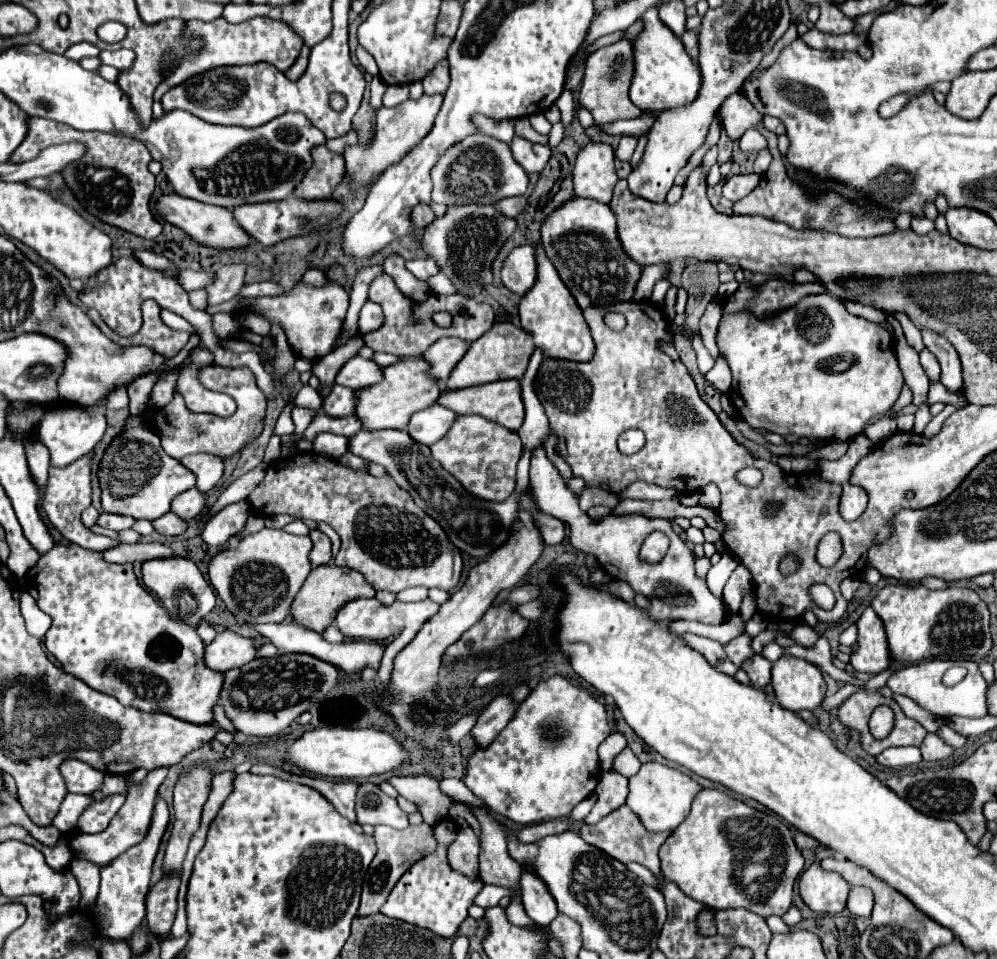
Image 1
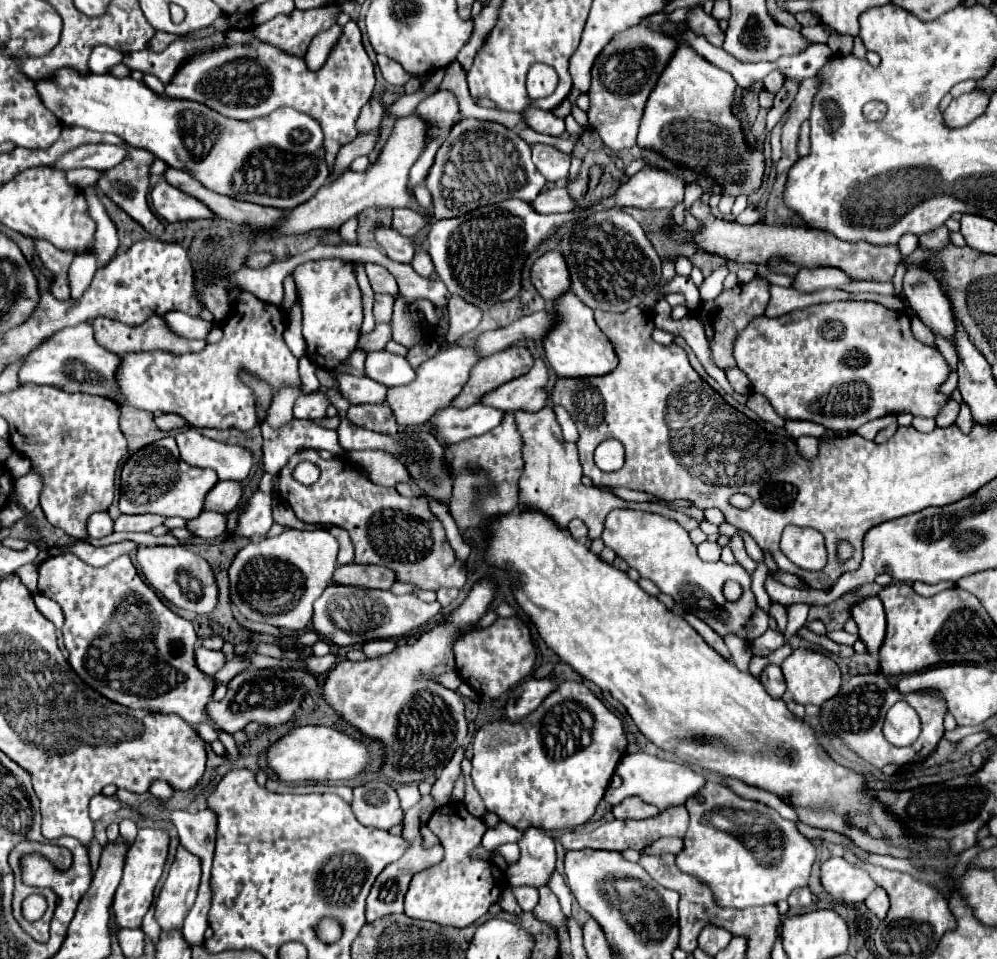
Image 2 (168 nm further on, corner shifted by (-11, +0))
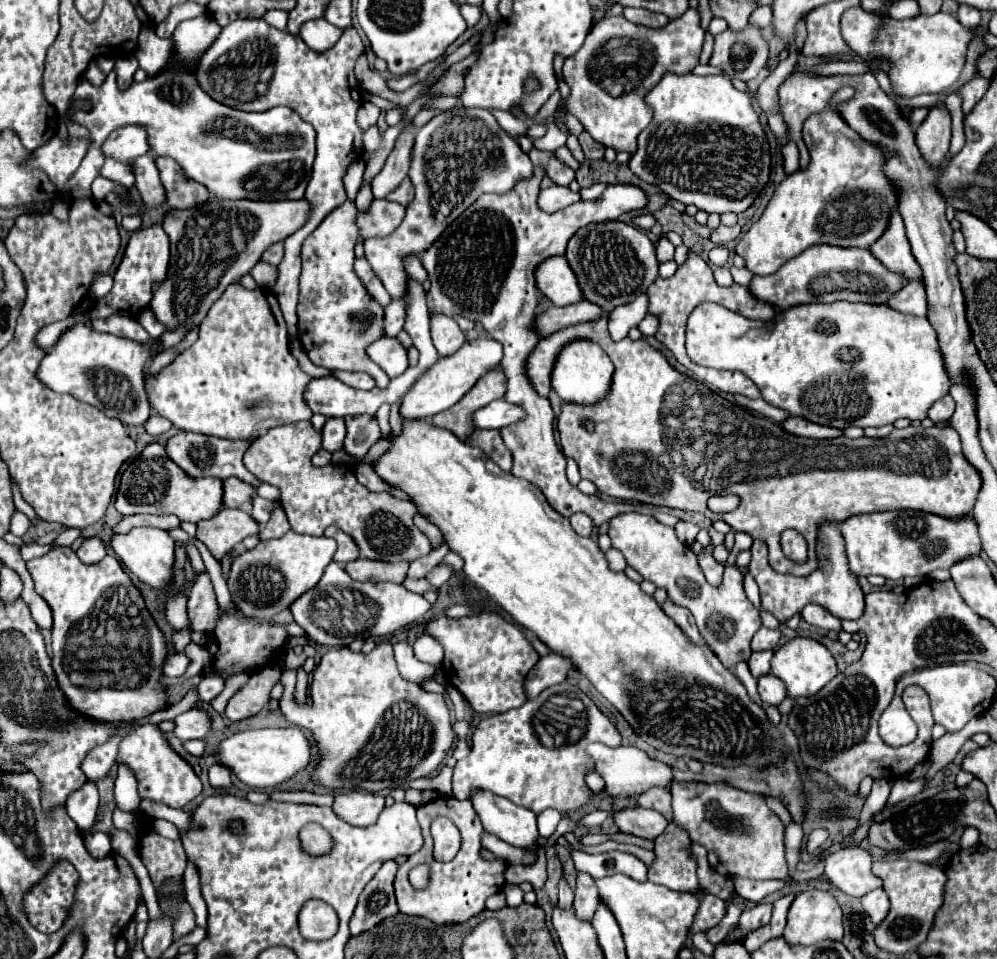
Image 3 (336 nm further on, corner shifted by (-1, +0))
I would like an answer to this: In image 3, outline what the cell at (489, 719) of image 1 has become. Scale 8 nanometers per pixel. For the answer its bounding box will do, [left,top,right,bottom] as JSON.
[525,652,575,700]

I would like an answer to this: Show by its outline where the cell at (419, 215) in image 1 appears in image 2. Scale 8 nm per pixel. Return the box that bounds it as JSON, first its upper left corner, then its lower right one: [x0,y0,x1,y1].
[393,208,425,236]

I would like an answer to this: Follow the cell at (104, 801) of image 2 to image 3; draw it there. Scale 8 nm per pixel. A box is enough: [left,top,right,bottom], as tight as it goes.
[183,862,207,928]

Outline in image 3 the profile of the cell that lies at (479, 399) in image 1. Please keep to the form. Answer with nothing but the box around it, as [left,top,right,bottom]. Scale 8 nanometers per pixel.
[525,312,981,576]

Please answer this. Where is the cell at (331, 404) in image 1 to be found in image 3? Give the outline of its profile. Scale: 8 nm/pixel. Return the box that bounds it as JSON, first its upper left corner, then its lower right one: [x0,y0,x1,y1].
[333,372,375,390]

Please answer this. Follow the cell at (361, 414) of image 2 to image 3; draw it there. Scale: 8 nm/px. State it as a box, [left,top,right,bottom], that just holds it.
[345,414,381,458]

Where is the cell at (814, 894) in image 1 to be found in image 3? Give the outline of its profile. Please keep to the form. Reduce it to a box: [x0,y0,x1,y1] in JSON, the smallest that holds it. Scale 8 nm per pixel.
[825,848,881,898]

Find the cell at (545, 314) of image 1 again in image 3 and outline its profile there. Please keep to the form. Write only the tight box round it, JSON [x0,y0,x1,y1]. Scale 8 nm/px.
[551,340,613,404]

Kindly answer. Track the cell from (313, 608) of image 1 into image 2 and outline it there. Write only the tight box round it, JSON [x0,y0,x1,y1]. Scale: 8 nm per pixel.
[333,564,395,590]

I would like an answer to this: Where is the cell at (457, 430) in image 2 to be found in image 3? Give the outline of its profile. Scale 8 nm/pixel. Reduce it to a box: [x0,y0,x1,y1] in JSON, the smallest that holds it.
[471,400,525,428]

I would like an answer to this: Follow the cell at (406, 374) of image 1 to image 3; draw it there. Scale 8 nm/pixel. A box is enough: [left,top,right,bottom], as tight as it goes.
[399,338,503,420]

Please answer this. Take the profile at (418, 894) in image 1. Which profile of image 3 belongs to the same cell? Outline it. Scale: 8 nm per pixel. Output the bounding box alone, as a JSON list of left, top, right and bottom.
[395,796,505,924]

